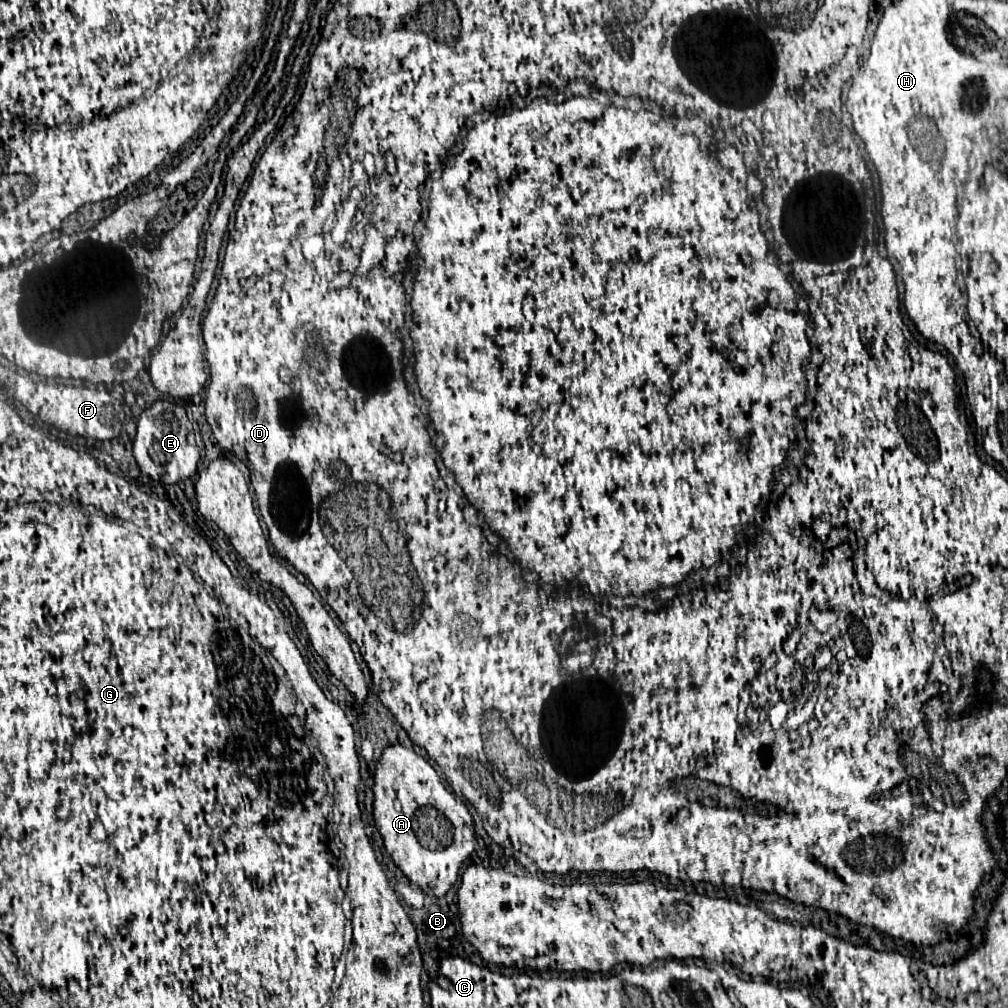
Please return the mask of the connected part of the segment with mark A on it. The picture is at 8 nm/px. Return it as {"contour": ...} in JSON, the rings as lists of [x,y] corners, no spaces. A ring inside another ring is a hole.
{"contour":[[[390,745],[382,751],[376,771],[374,771],[374,823],[384,839],[384,847],[392,861],[400,867],[400,871],[410,879],[412,885],[422,887],[424,893],[432,893],[434,897],[444,897],[446,891],[458,879],[458,869],[466,857],[476,851],[474,825],[468,809],[456,801],[456,797],[442,785],[434,767],[420,757],[414,749],[404,745]]]}

